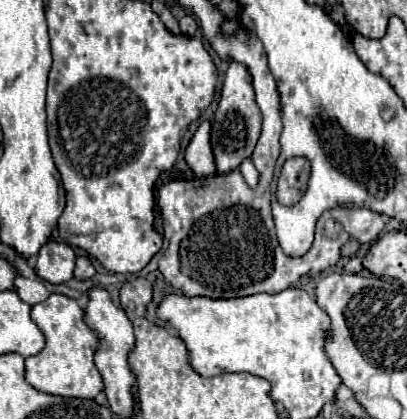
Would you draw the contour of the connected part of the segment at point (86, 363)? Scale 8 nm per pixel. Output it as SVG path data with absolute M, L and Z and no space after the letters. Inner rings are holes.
M52 294L48 300L34 304L30 316L46 336L46 346L36 356L26 358L26 382L46 394L96 398L96 394L104 388L102 376L94 366L98 338L84 324L84 310L78 306L78 302L64 294Z

